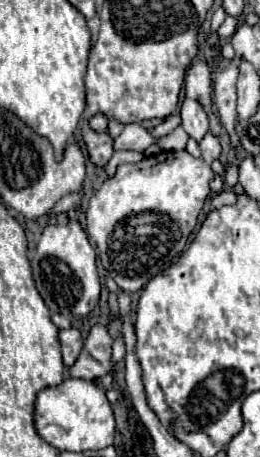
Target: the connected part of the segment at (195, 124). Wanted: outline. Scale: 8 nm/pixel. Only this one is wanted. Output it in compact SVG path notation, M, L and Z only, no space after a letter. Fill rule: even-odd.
M183 99L181 105L181 119L183 119L183 129L195 139L201 141L203 135L209 131L209 119L207 111L203 111L203 105L195 99Z

